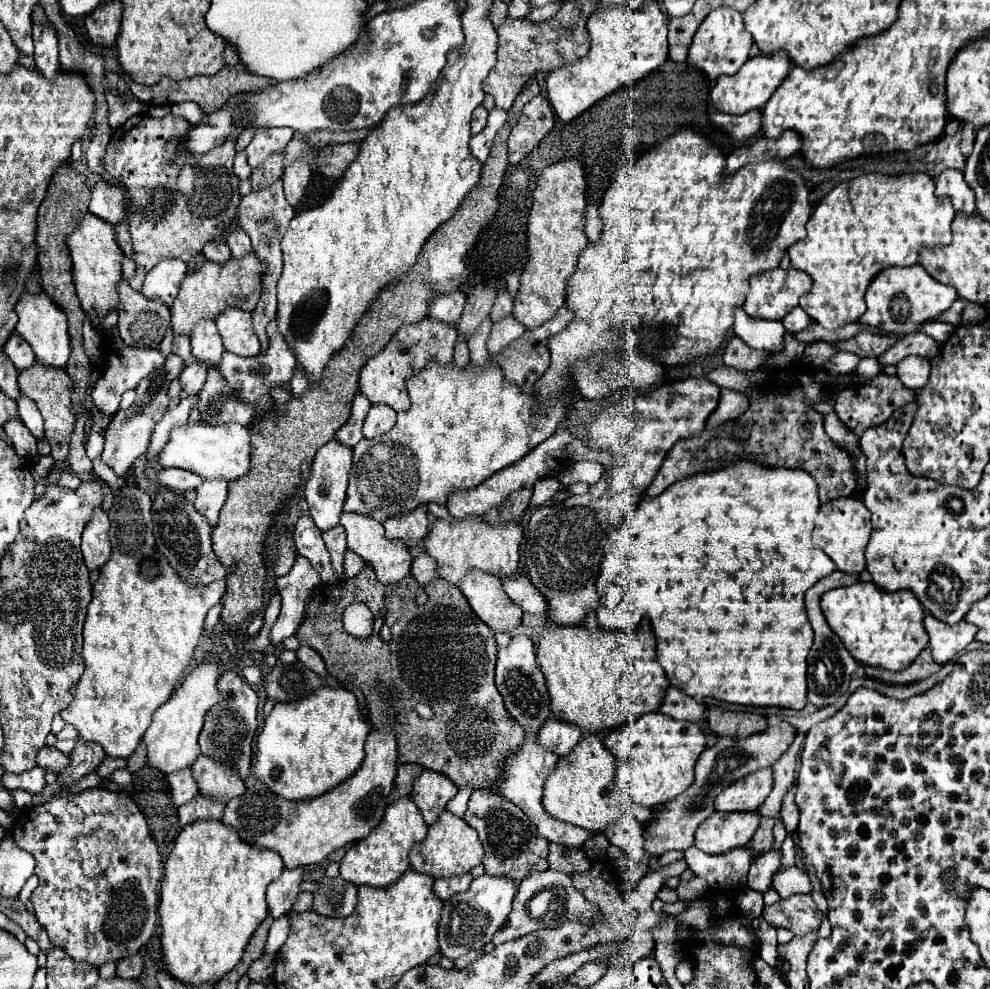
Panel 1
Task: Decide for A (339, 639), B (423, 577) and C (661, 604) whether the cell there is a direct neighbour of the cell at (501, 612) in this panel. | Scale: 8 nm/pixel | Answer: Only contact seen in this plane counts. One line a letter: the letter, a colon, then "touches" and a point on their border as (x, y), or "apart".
A: touches (474, 611)
B: apart
C: apart

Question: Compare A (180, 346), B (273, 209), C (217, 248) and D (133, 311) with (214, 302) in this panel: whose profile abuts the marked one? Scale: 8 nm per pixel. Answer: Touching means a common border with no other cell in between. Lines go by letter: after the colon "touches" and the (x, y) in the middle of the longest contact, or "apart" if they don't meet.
A: touches (182, 335)
B: touches (261, 279)
C: touches (218, 263)
D: touches (170, 316)

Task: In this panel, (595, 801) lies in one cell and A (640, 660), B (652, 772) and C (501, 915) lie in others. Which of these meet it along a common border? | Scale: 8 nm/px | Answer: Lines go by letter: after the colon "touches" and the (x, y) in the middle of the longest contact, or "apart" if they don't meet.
A: touches (593, 733)
B: touches (615, 769)
C: apart

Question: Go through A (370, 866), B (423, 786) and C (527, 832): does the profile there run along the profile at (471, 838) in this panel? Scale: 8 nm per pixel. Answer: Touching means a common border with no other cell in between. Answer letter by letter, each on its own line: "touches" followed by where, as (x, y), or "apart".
A: touches (414, 844)
B: touches (437, 819)
C: touches (477, 836)

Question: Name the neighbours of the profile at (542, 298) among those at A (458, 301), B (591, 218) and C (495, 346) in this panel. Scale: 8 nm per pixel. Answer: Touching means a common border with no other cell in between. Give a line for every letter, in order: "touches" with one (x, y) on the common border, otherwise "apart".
A: apart
B: touches (584, 224)
C: touches (518, 321)

